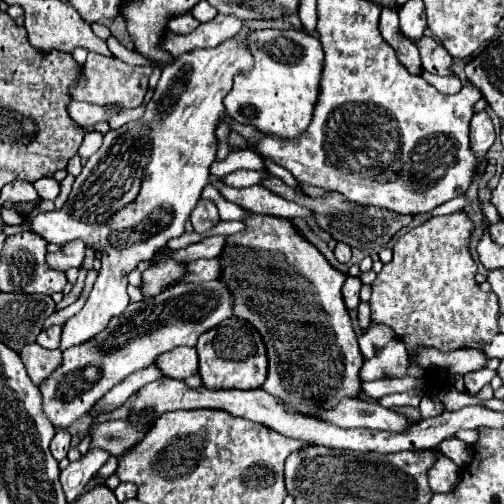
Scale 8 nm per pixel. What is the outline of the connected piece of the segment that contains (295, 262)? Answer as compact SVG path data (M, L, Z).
M252 214L244 222L246 230L230 236L224 254L220 256L220 280L228 284L232 294L236 294L234 316L244 318L264 336L268 348L268 378L262 388L272 396L282 398L298 412L324 412L330 410L340 398L354 398L362 394L358 372L364 360L350 314L344 306L344 300L340 298L344 274L334 270L326 258L294 230L288 220Z

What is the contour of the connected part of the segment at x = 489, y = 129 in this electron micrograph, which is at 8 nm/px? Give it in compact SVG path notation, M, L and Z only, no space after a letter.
M480 112L470 122L470 148L472 148L472 152L478 158L476 170L480 170L482 162L486 158L486 152L490 150L492 144L494 144L494 126L492 126L492 120L490 120L490 116L486 112Z

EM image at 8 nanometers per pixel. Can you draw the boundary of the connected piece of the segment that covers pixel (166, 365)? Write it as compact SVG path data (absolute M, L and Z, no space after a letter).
M180 346L176 350L164 352L154 360L154 364L162 372L162 376L176 378L176 380L186 380L188 376L198 374L198 358L194 348Z

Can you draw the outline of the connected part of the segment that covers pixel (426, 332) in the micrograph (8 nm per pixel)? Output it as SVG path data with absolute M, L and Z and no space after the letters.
M454 212L448 216L430 218L418 228L402 234L394 244L392 262L384 264L382 272L376 276L372 286L372 296L368 300L374 324L386 324L394 330L396 338L404 342L408 352L408 376L426 378L426 370L414 362L414 352L418 348L436 348L440 352L452 352L460 348L482 350L500 332L498 326L498 298L494 292L482 292L476 284L476 264L470 256L470 234L474 222L466 212Z

